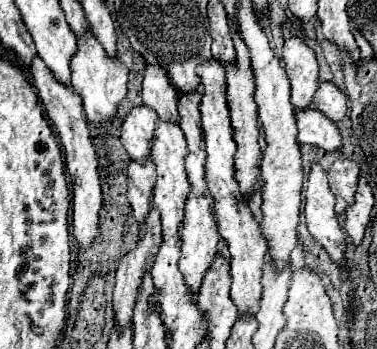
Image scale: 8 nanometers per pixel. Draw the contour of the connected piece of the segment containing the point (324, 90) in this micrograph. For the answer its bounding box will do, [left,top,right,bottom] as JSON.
[313,81,347,121]

